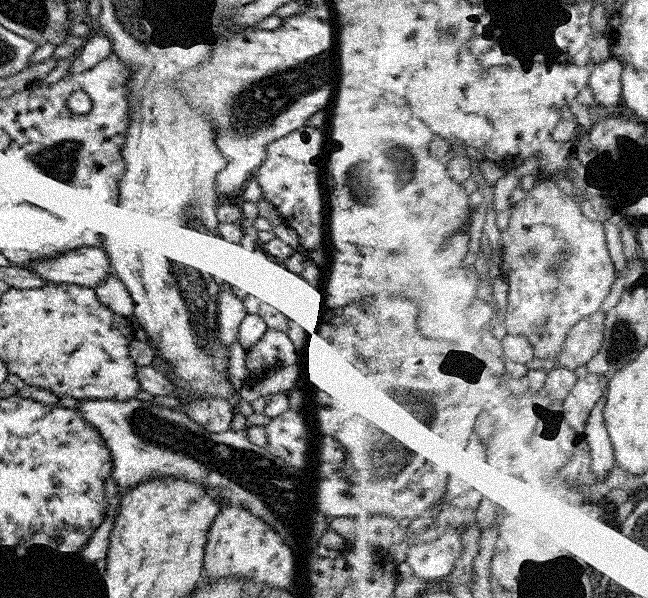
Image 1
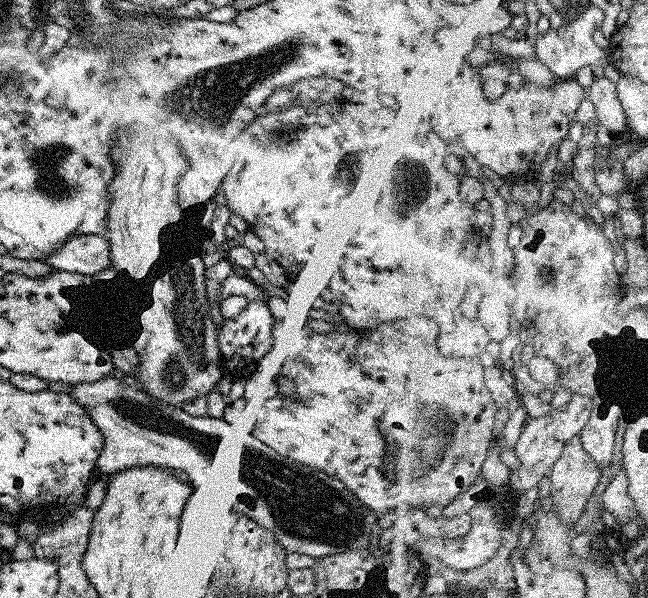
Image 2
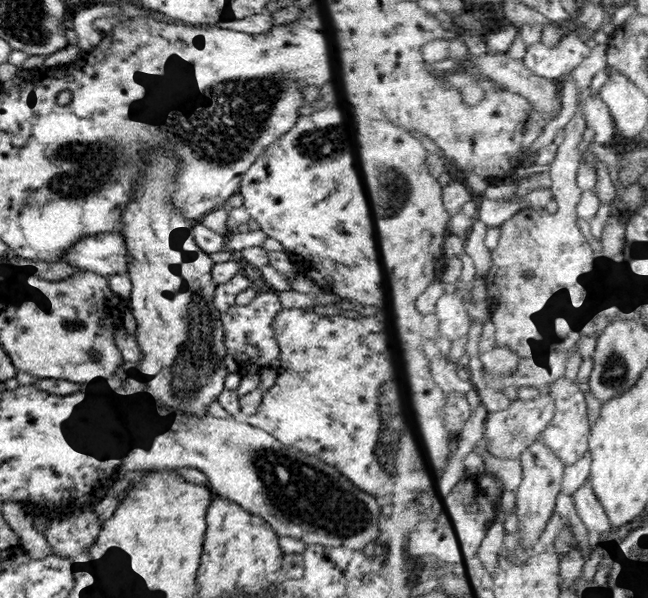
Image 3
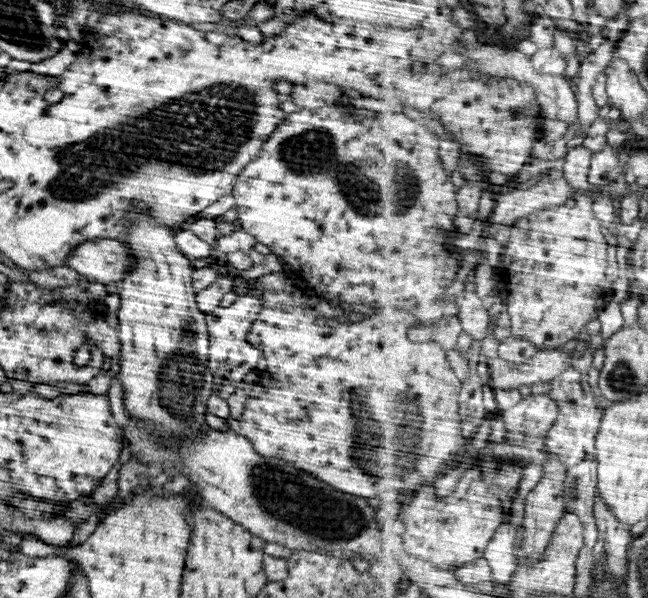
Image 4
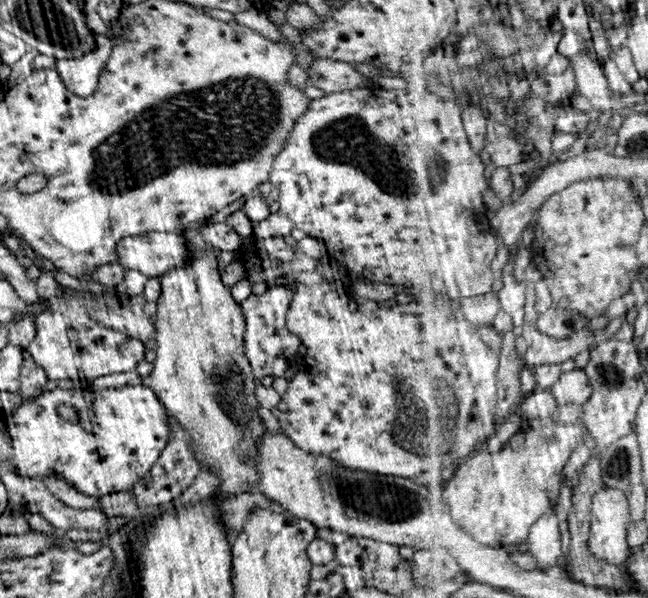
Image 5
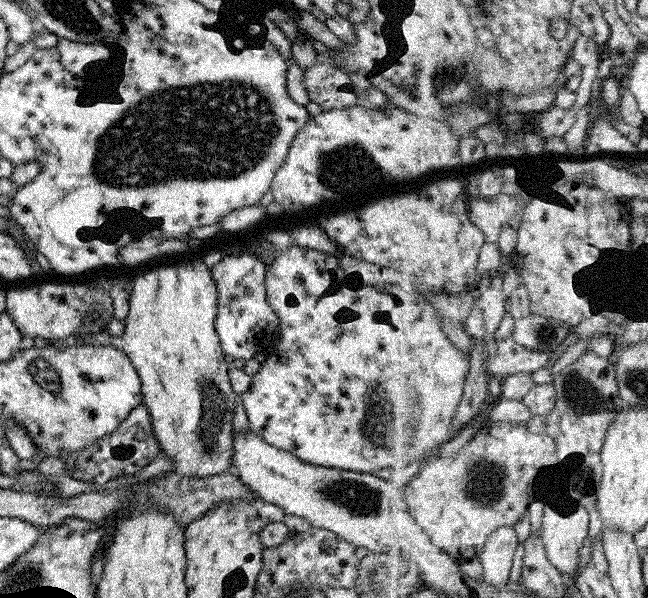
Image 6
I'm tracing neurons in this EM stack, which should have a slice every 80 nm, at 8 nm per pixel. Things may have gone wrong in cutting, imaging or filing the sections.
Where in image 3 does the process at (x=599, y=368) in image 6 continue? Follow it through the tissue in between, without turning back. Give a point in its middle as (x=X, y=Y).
(x=570, y=434)

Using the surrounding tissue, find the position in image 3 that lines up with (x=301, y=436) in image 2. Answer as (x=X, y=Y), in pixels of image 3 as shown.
(x=302, y=423)

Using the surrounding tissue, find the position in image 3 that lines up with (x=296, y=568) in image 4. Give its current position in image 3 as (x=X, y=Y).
(x=311, y=564)

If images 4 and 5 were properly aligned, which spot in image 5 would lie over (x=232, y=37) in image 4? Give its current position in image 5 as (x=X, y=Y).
(x=260, y=24)

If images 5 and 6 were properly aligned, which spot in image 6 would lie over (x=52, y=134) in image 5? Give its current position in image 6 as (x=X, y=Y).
(x=54, y=117)

